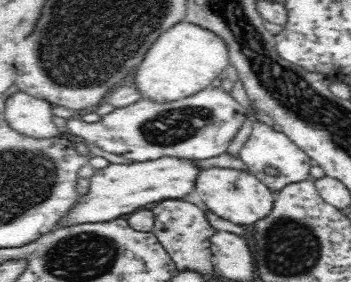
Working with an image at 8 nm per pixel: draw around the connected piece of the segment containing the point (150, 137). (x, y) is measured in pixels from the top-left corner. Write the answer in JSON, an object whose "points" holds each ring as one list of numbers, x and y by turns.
{"points":[[210,85,183,100,162,104,142,99,135,104,116,108,101,116,97,122,87,123,79,117,70,118,66,126,71,134,81,136,101,150,135,162,164,157,198,161,227,152,229,144,248,117,245,108,233,99,231,93]]}

